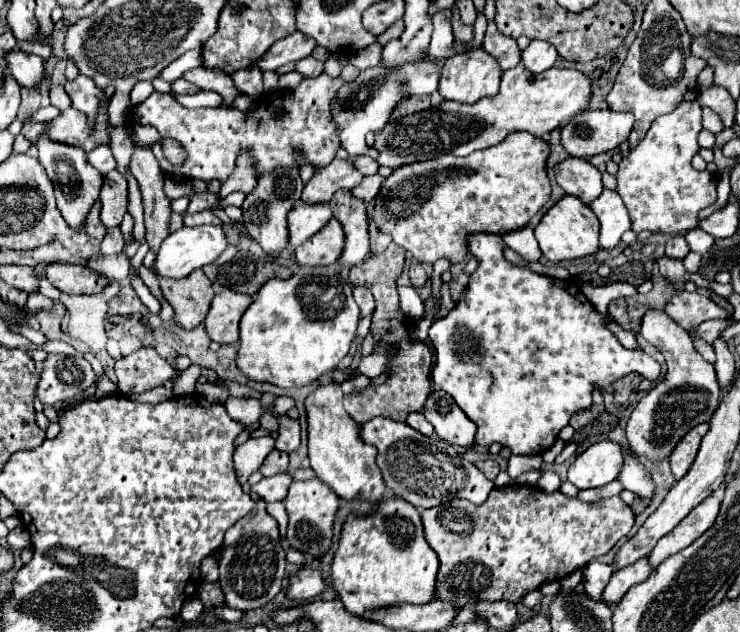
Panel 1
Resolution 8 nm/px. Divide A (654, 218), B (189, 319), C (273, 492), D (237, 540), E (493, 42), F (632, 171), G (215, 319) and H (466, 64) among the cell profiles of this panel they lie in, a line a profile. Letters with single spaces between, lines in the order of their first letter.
A F
B
C
D
E
G
H

